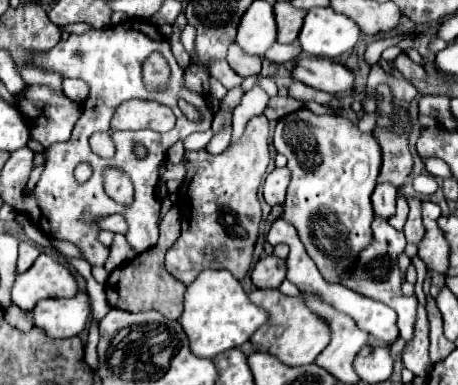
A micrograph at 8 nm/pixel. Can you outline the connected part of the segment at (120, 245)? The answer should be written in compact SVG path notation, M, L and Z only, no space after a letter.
M115 234L113 244L111 244L111 256L109 256L105 268L111 272L111 270L115 270L117 266L125 264L127 260L133 260L135 256L137 256L137 252L129 246L129 242L125 240L125 236L123 236L123 234Z

